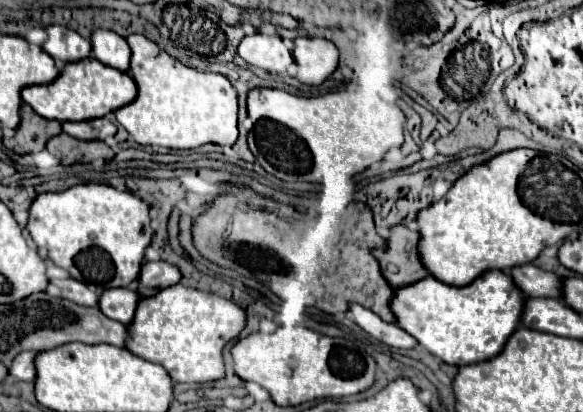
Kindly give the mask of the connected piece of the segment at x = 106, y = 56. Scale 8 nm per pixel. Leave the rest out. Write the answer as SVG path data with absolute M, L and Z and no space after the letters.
M95 29L91 33L91 55L113 69L129 69L129 45L121 35L117 35L111 29Z

